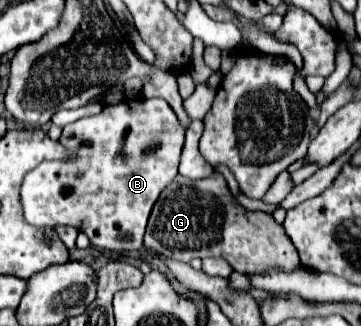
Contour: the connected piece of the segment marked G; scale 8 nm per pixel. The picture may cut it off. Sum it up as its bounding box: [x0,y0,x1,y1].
[145,173,299,275]

